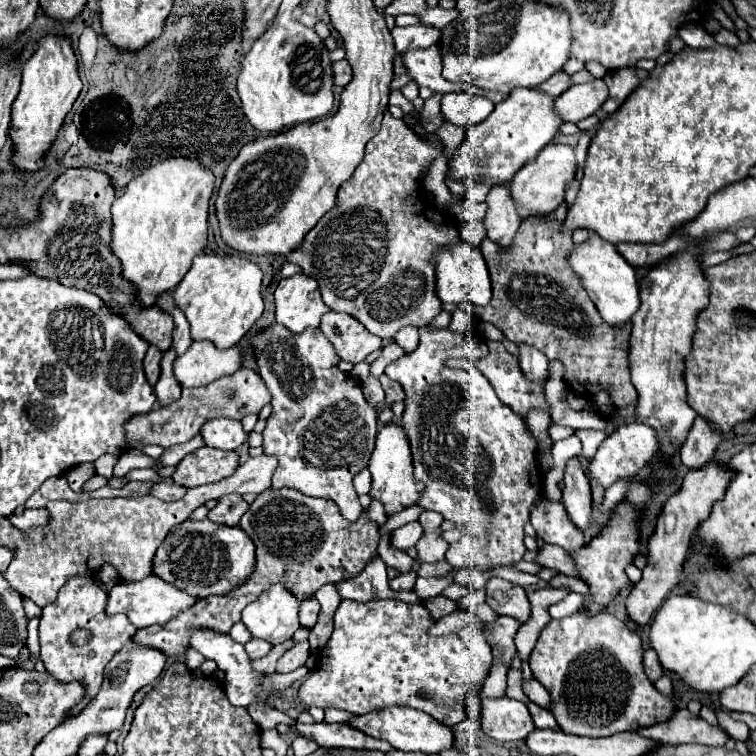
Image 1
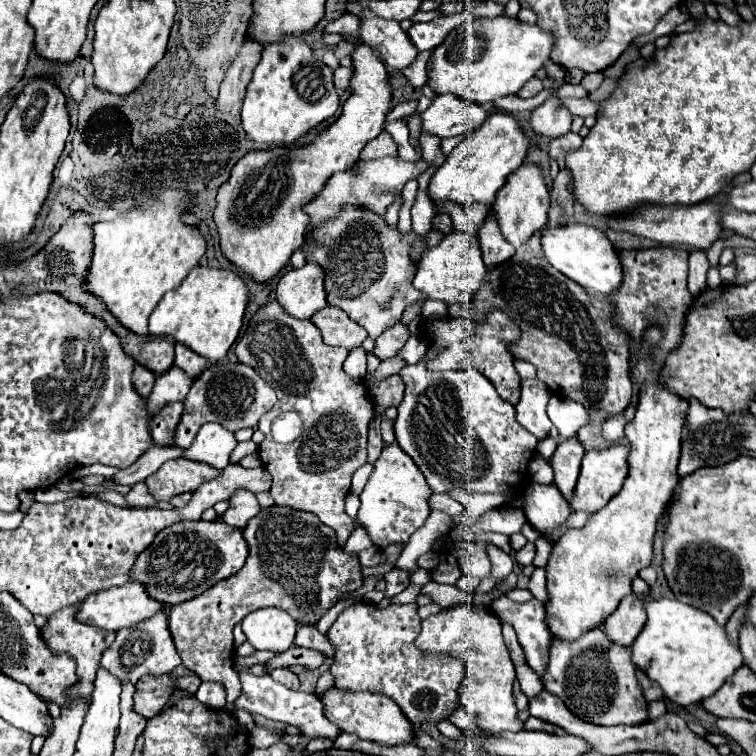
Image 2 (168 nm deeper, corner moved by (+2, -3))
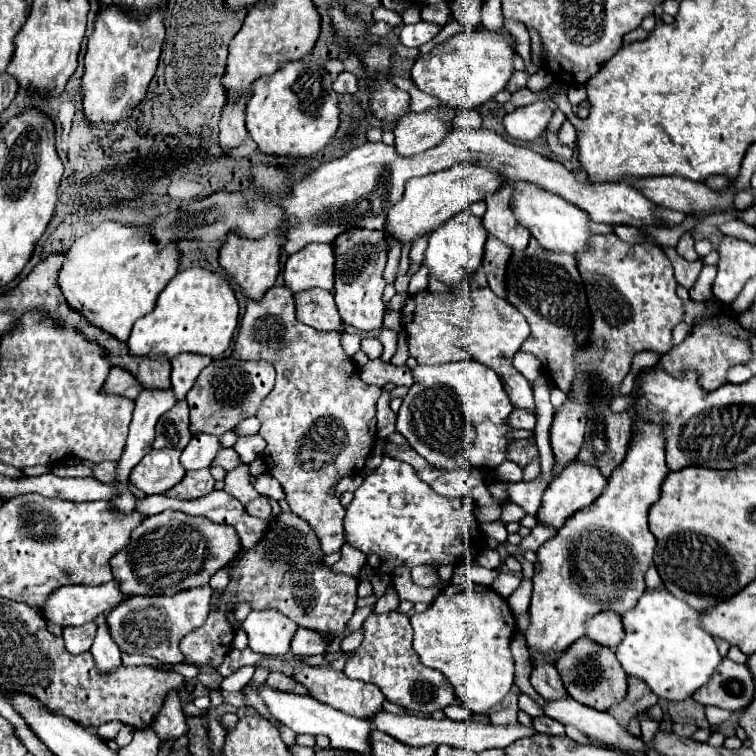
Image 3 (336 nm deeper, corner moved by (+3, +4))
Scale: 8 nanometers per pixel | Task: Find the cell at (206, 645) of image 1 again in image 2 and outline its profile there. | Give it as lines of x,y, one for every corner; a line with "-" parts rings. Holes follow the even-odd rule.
248,668
238,670
238,674
240,674
240,680
242,680
242,696
236,700
236,708
256,712
256,714
260,714
264,718
270,718
270,720
292,724
306,738
330,738
330,740
334,740
342,732
336,724
326,720
324,710
322,710
322,702
316,694
302,694
302,692
296,692
296,690
290,690
290,688
274,682
270,676
250,674
-
278,708
280,708
280,714
276,714

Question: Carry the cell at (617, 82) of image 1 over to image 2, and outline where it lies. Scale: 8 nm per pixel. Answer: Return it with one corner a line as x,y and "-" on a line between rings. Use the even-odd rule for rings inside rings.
564,98
564,100
560,100
560,102
562,102
562,106
566,106
568,112
572,112
572,114
576,114
576,116
582,116
582,118
586,118
586,116
594,116
594,114
598,112
598,104
590,102
588,98
584,98
584,100

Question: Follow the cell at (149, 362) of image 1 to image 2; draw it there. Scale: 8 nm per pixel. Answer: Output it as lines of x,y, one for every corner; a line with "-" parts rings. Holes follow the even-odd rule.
136,366
134,372
132,372
132,386
134,390
142,396
142,398
148,398
148,394
152,392
152,386
154,386
154,374
148,370
148,368
140,368

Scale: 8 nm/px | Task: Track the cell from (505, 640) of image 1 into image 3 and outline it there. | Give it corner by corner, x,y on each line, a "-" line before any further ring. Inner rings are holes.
467,583
467,585
447,585
441,589
439,597
427,607
423,613
415,613
411,617
413,625
413,649
421,657
421,663
425,667
441,671
447,681
453,685
457,697
465,703
465,707
475,715
487,715
501,699
509,693
513,685
513,657
509,651
509,641
515,631
513,613
507,605
507,601
497,595
491,587

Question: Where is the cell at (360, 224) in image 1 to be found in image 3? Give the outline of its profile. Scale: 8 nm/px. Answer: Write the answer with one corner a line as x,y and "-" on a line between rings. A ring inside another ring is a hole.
349,229
341,233
333,241
335,251
335,303
339,315
347,325
353,325
363,331
373,331
383,325
385,317
385,303
383,303
383,289
387,285
383,271
387,263
387,245
385,245
385,231
373,229

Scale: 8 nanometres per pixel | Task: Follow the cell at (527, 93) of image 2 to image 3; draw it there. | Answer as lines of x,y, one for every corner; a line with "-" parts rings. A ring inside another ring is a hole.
515,71
515,73
513,73
513,77
509,79
509,85
507,85
507,91
515,93
515,91
519,91
519,89
527,87
527,79
529,79
529,75
527,75
525,71

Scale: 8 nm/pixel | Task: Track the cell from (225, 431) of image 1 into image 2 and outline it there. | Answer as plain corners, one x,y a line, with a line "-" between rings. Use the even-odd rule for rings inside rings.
204,424
190,448
184,450
184,456
188,460
206,462
212,468
222,470
228,466
228,458
236,444
234,434
220,424

